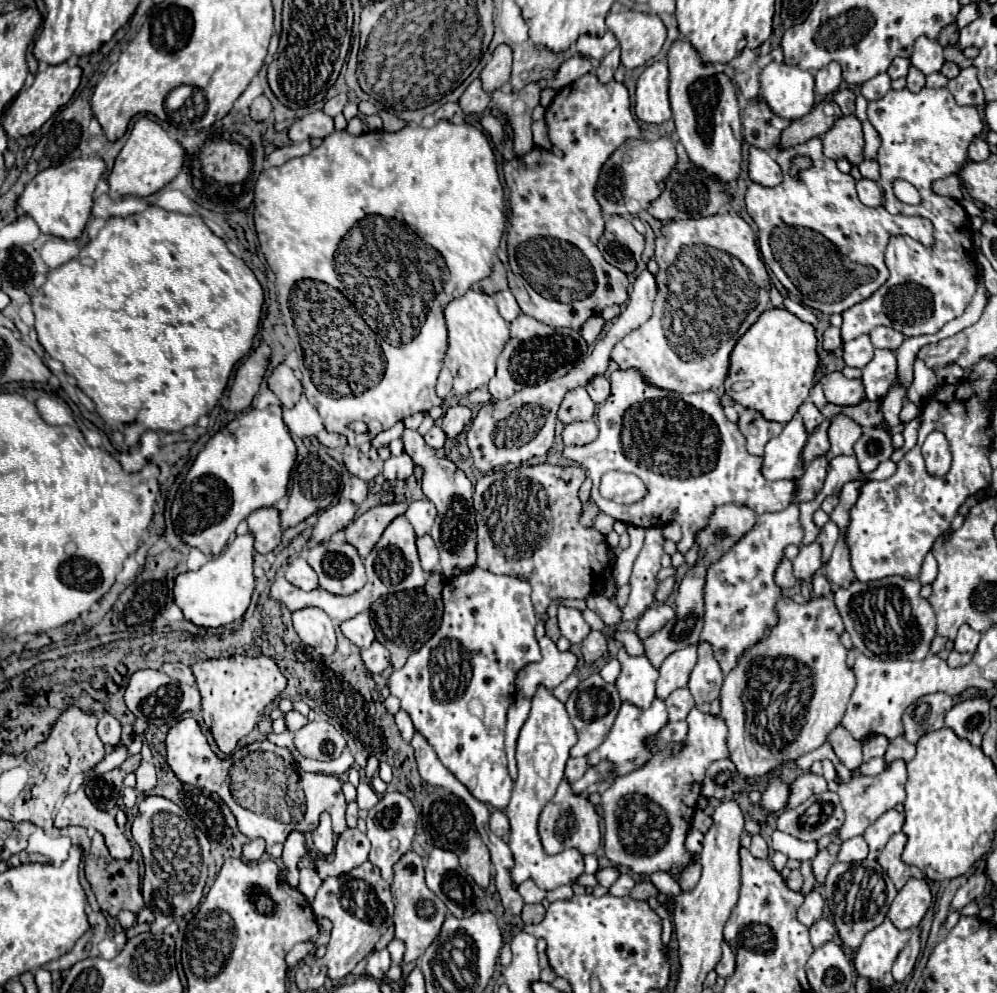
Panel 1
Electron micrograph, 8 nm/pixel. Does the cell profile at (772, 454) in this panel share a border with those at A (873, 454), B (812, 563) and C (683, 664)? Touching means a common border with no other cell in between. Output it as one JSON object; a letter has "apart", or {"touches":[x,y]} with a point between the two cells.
{"A":"apart","B":"apart","C":"apart"}

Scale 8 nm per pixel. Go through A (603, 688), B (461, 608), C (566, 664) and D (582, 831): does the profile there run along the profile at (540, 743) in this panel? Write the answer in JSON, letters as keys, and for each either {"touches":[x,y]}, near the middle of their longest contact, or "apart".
{"A":{"touches":[573,728]},"B":{"touches":[510,796]},"C":{"touches":[536,688]},"D":{"touches":[538,830]}}

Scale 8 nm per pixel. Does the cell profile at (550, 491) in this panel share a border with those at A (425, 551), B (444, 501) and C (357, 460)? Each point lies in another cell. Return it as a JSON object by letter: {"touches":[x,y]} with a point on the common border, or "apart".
{"A":"apart","B":{"touches":[476,525]},"C":"apart"}

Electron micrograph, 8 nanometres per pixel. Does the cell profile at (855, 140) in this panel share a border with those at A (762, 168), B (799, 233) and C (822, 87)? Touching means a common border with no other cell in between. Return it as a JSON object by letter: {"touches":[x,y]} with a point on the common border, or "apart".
{"A":"apart","B":{"touches":[823,151]},"C":"apart"}

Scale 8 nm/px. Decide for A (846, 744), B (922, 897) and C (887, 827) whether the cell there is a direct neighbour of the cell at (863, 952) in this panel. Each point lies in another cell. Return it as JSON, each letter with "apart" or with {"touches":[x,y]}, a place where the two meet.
{"A":"apart","B":{"touches":[895,925]},"C":"apart"}

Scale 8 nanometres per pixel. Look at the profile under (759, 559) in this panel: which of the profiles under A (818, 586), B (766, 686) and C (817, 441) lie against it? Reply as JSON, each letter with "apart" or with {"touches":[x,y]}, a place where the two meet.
{"A":"apart","B":{"touches":[762,640]},"C":"apart"}

